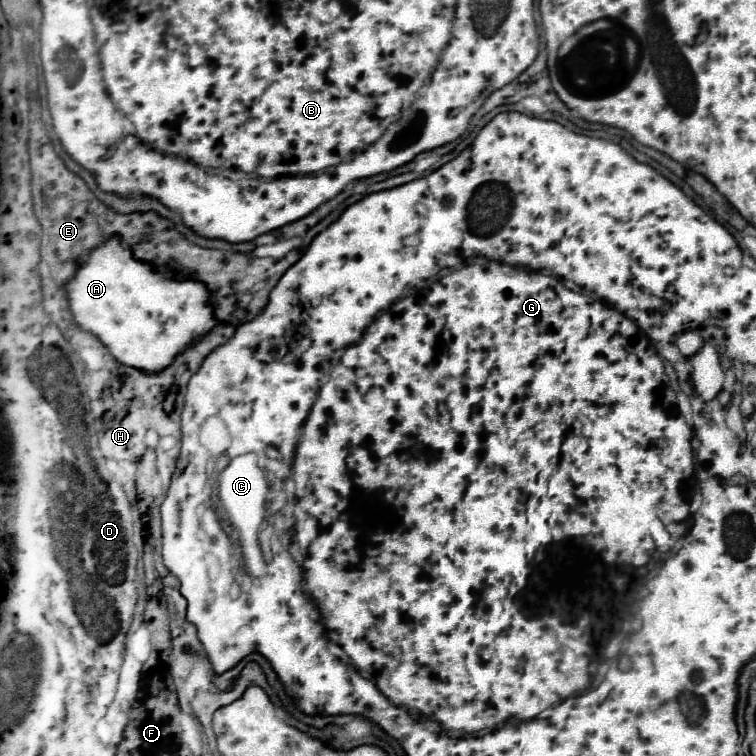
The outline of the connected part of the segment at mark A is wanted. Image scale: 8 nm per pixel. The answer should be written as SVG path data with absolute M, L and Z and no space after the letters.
M109 236L93 248L63 290L73 322L99 338L121 366L141 368L141 372L165 370L181 352L217 326L205 284L173 280L173 272L157 272L145 260L137 260L117 236Z

